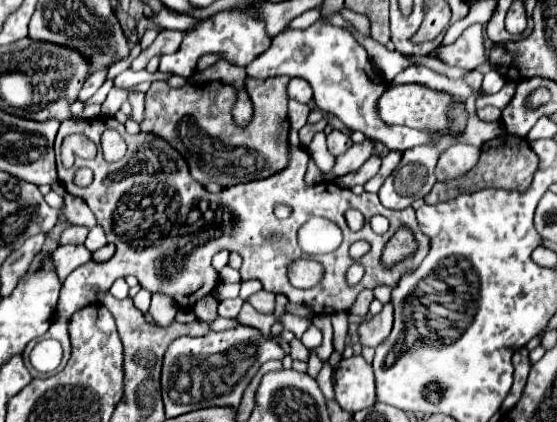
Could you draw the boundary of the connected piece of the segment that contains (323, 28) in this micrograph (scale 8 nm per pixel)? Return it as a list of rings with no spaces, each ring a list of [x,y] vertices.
[[[315,22],[305,30],[285,30],[273,38],[273,44],[267,52],[257,56],[247,66],[249,78],[273,78],[273,76],[299,76],[305,78],[313,88],[313,98],[317,106],[325,112],[331,112],[341,118],[351,130],[361,130],[367,138],[381,142],[389,150],[407,150],[419,144],[429,144],[429,134],[423,134],[405,126],[387,126],[375,114],[375,102],[383,94],[385,80],[371,66],[371,60],[365,48],[343,28],[333,24]]]

